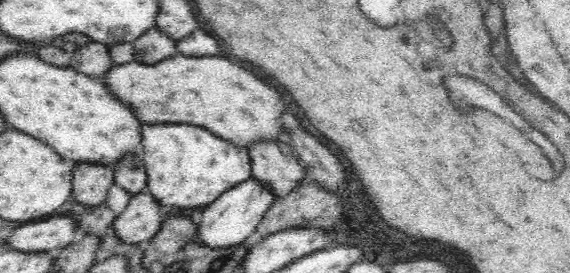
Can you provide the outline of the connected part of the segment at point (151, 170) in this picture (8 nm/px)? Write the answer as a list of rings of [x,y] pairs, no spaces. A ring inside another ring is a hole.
[[[193,124],[145,125],[141,131],[146,185],[162,206],[203,209],[234,185],[253,178],[248,149]]]

